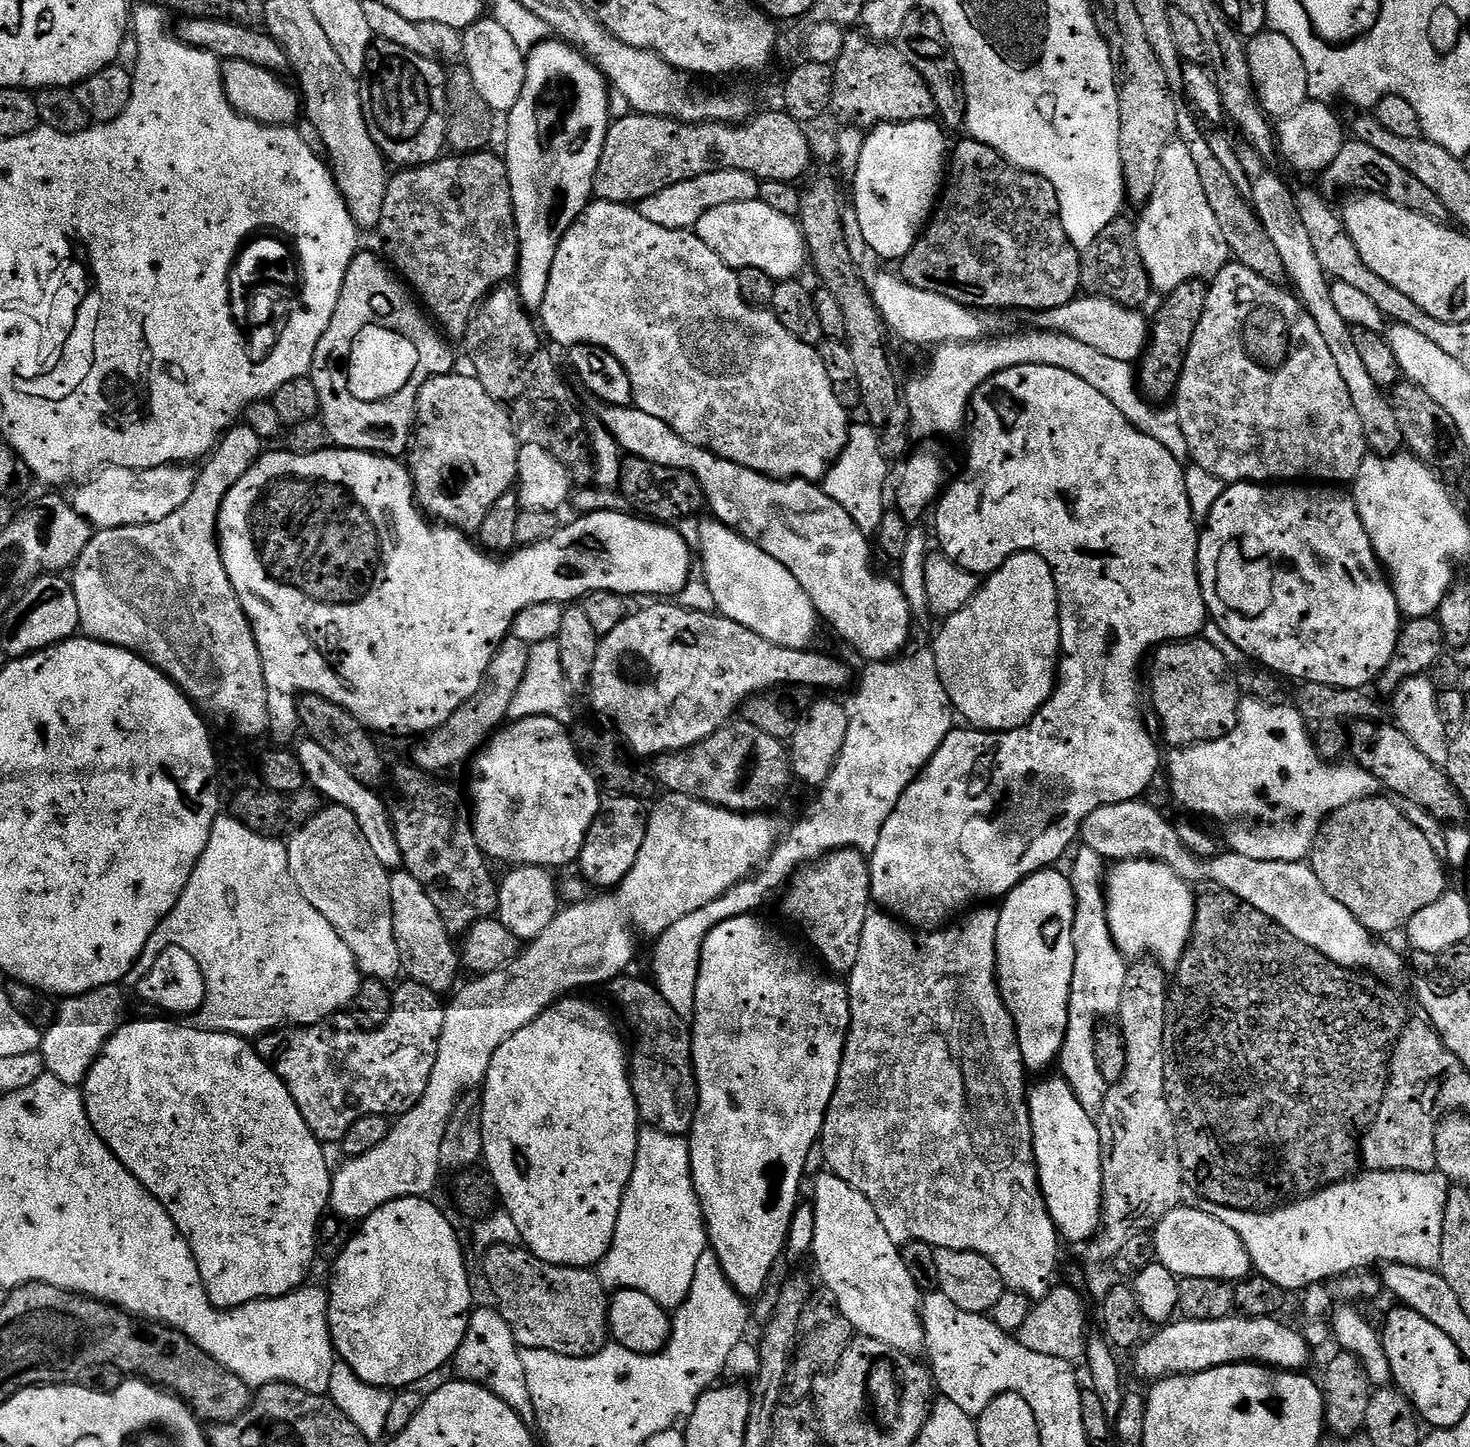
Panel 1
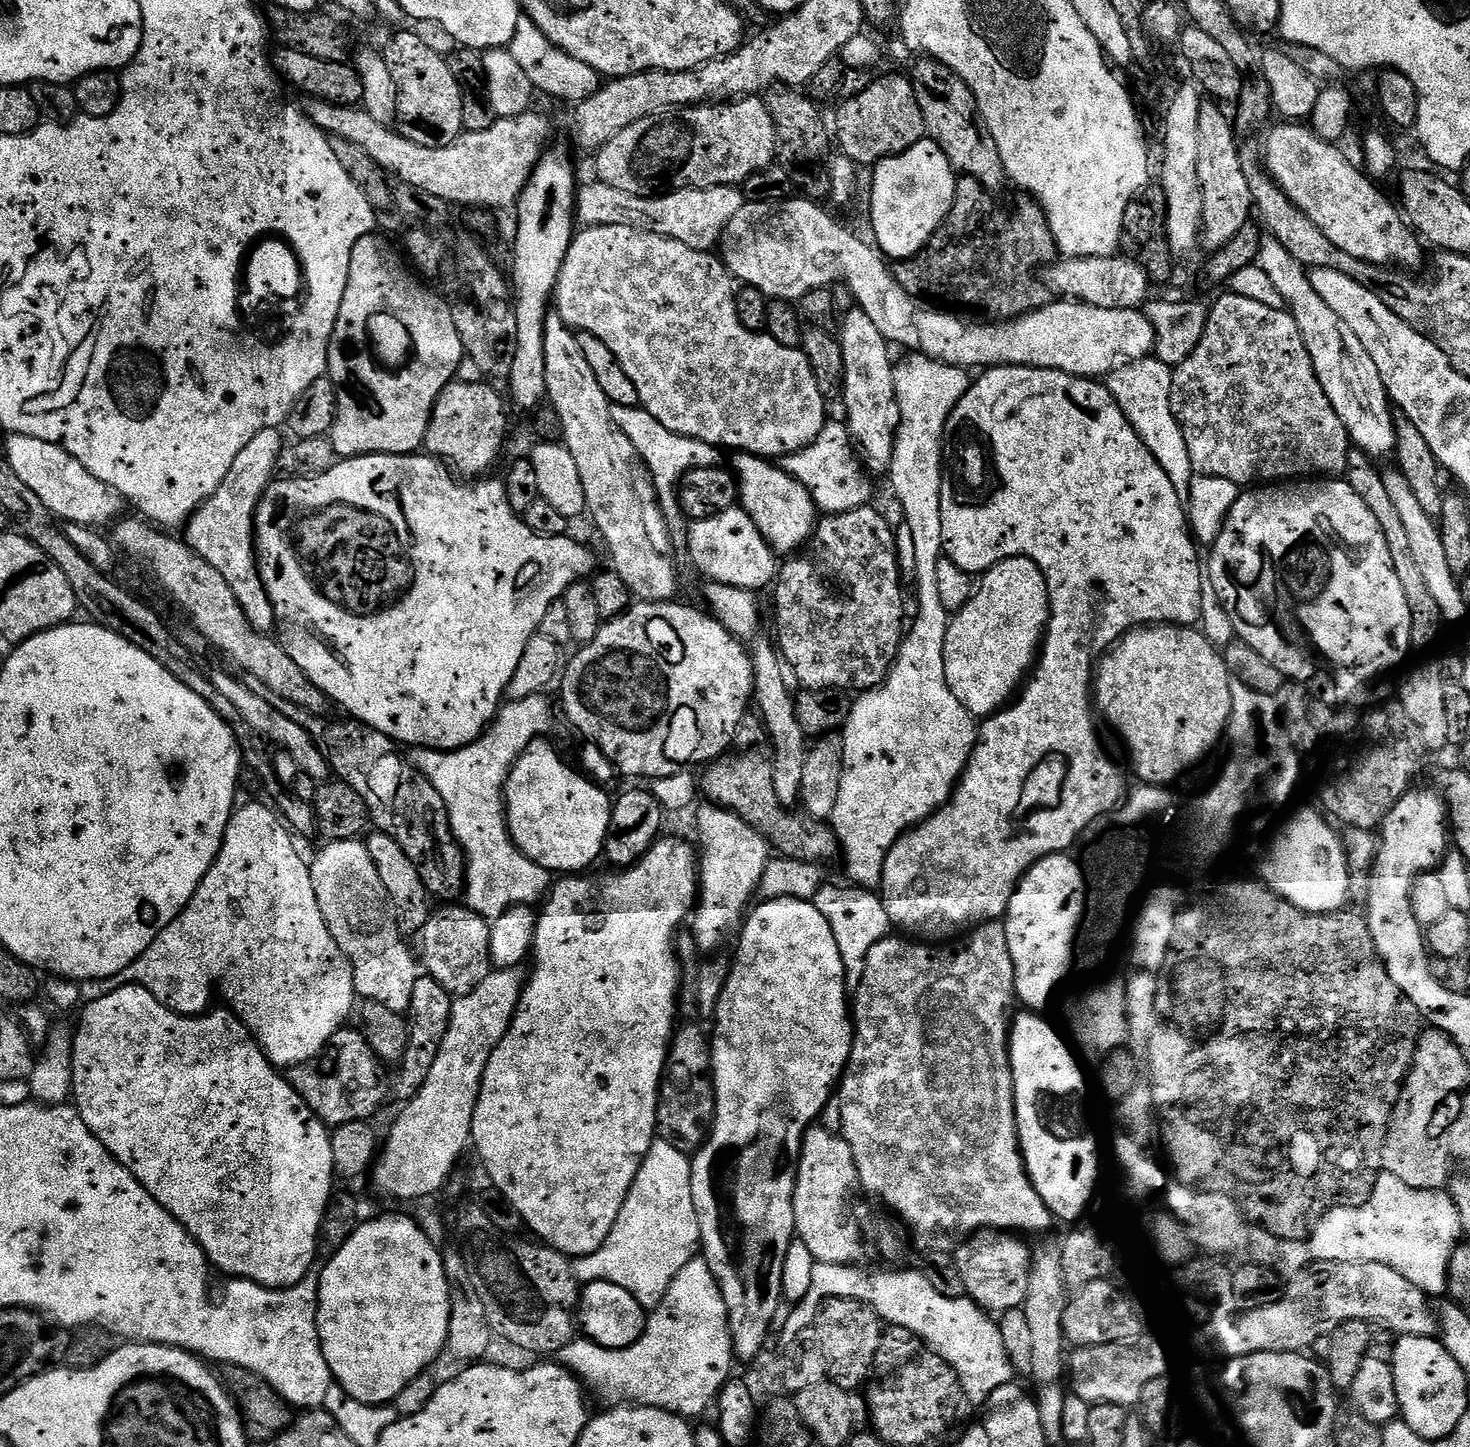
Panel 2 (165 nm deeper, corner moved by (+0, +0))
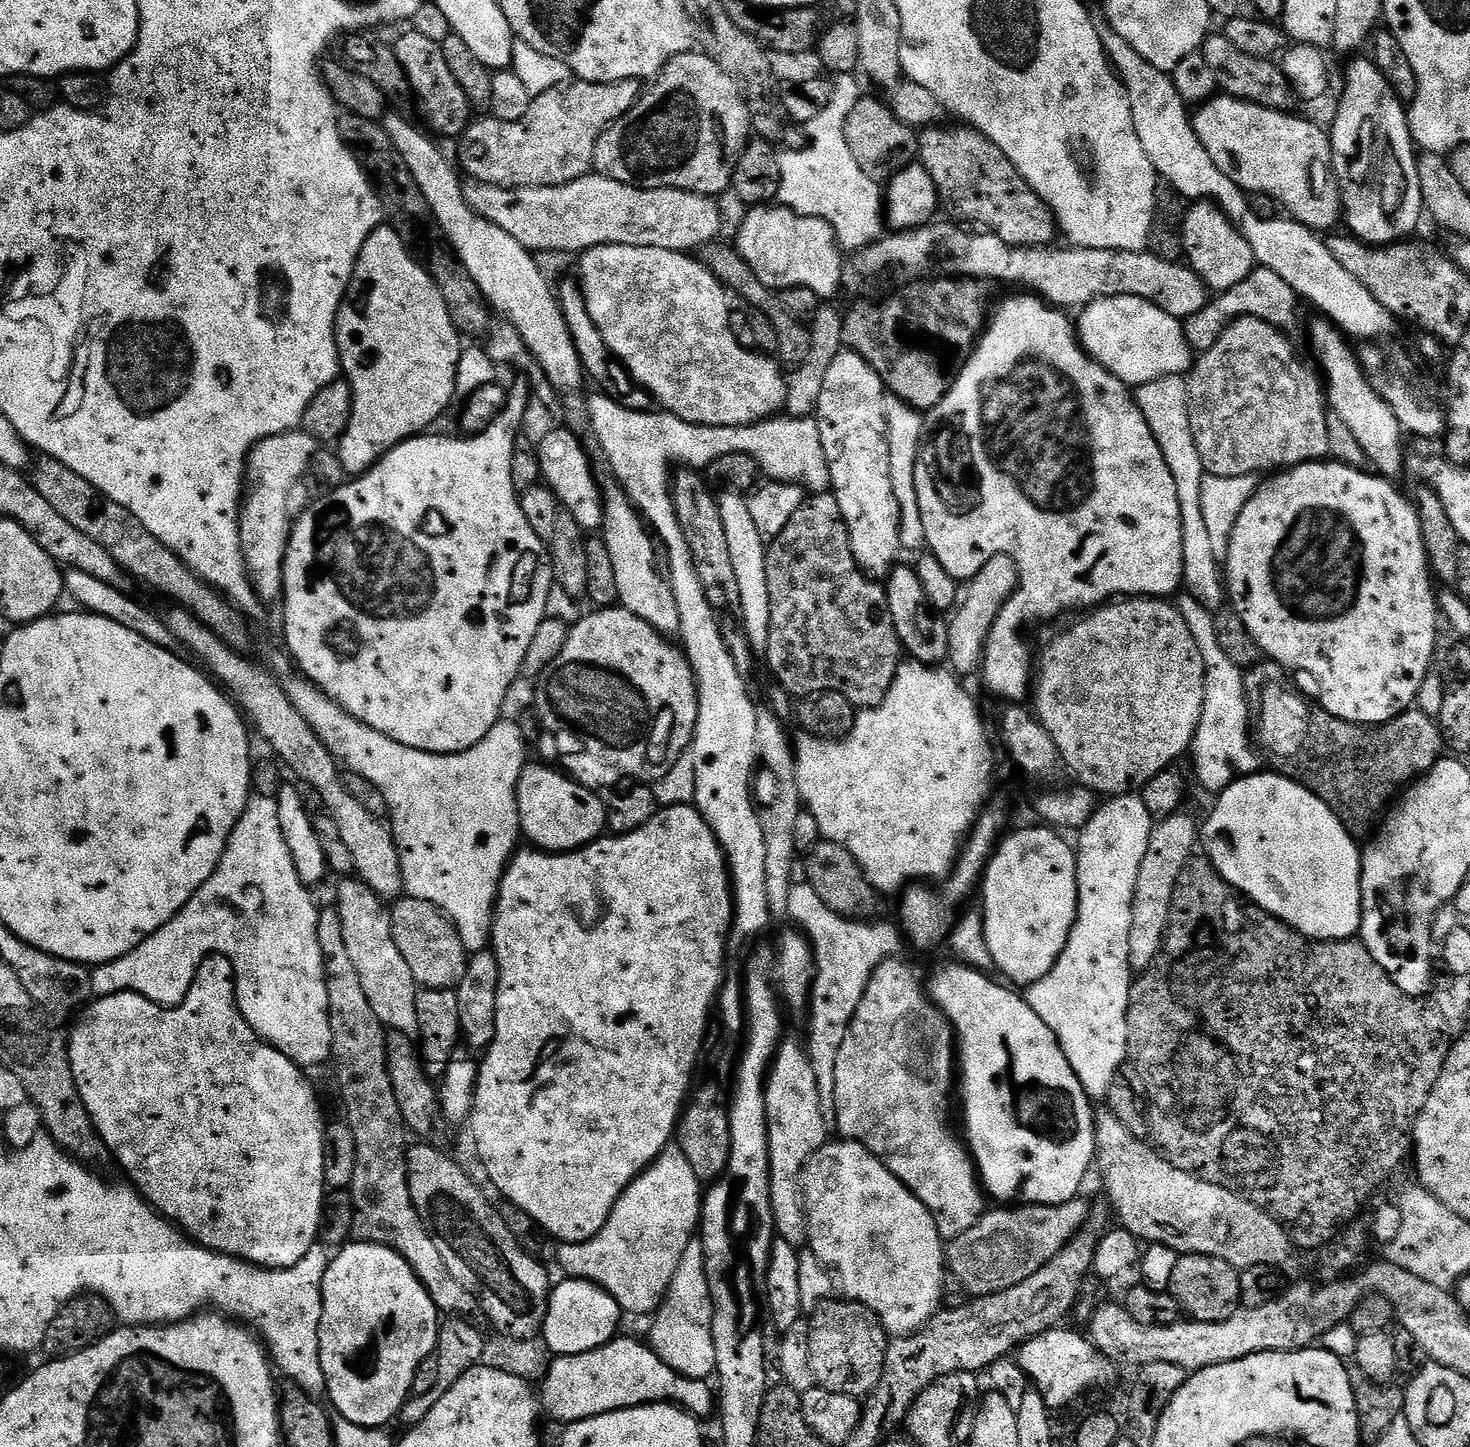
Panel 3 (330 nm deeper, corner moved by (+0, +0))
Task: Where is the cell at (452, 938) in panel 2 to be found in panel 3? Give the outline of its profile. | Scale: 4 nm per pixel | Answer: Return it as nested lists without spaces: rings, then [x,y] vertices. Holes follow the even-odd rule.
[[[413,896],[395,901],[390,911],[394,942],[398,942],[398,950],[402,950],[402,958],[406,958],[406,966],[410,966],[410,974],[414,974],[417,985],[420,988],[459,988],[462,978],[466,978],[470,954],[462,946],[456,925],[433,904]]]

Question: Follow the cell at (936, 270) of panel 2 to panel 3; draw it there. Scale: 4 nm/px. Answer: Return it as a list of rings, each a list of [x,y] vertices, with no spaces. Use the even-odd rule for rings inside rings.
[[[947,275],[941,280],[920,280],[917,284],[908,284],[901,292],[894,293],[881,304],[853,303],[856,305],[849,312],[847,310],[843,313],[843,347],[866,358],[868,365],[882,378],[885,389],[921,414],[931,412],[934,406],[938,406],[938,402],[942,402],[950,390],[958,362],[971,356],[990,319],[989,285],[980,278]]]

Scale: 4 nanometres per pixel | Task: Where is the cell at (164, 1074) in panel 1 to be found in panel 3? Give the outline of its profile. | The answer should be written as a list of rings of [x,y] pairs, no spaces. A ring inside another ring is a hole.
[[[213,952],[212,955],[206,957],[202,962],[202,966],[198,966],[196,981],[190,986],[186,998],[181,1004],[177,1004],[174,1008],[163,1008],[161,1004],[150,1002],[150,998],[146,998],[142,994],[119,992],[118,994],[110,994],[109,996],[93,999],[91,1003],[83,1009],[79,1019],[80,1018],[81,1020],[77,1022],[76,1029],[73,1030],[72,1036],[70,1032],[70,1035],[67,1037],[70,1066],[74,1070],[74,1082],[82,1094],[82,1102],[86,1106],[86,1110],[94,1122],[96,1133],[104,1139],[104,1145],[108,1148],[111,1159],[116,1159],[117,1162],[124,1167],[125,1174],[129,1176],[127,1179],[131,1181],[136,1191],[139,1192],[161,1216],[179,1226],[189,1237],[191,1237],[191,1239],[201,1244],[204,1248],[208,1248],[211,1252],[221,1252],[223,1256],[234,1256],[237,1260],[246,1260],[249,1264],[271,1269],[292,1268],[298,1262],[302,1262],[302,1258],[306,1258],[308,1251],[318,1243],[318,1237],[320,1235],[320,1215],[322,1214],[322,1206],[324,1205],[324,1198],[326,1195],[324,1171],[322,1170],[322,1142],[324,1141],[326,1117],[320,1113],[320,1104],[316,1101],[316,1092],[312,1089],[311,1082],[304,1077],[307,1076],[305,1069],[295,1064],[290,1058],[286,1058],[286,1054],[282,1054],[276,1048],[271,1048],[269,1044],[260,1039],[257,1032],[246,1022],[246,1018],[240,1012],[240,1007],[236,1004],[236,975],[234,974],[234,966],[230,962],[230,958],[226,958],[217,952]]]

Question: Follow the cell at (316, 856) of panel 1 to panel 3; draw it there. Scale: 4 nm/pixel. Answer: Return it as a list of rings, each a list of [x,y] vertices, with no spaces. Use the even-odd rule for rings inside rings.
[[[348,878],[343,881],[340,893],[336,896],[334,907],[342,918],[342,934],[346,938],[346,950],[354,967],[358,969],[358,979],[362,981],[362,990],[366,990],[366,998],[370,1006],[374,1006],[374,1014],[384,1023],[385,1029],[401,1032],[416,1038],[420,1035],[420,1011],[416,1005],[418,985],[414,974],[410,974],[410,966],[406,966],[406,958],[402,958],[402,950],[398,950],[398,942],[394,942],[392,933],[392,913],[385,901],[374,894],[359,878]]]

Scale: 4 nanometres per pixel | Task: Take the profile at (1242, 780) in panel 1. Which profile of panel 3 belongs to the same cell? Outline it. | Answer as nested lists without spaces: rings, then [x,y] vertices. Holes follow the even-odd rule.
[[[1187,594],[1179,597],[1178,607],[1186,626],[1190,626],[1190,634],[1194,634],[1194,642],[1198,642],[1198,650],[1202,650],[1202,662],[1206,666],[1206,698],[1198,730],[1192,740],[1190,760],[1192,756],[1197,782],[1206,791],[1219,794],[1241,776],[1257,775],[1262,768],[1261,757],[1250,735],[1250,720],[1248,724],[1250,701],[1248,689],[1244,687],[1245,673],[1234,662],[1230,662],[1230,658],[1226,658],[1226,653],[1218,642],[1213,609],[1202,606],[1198,598]]]

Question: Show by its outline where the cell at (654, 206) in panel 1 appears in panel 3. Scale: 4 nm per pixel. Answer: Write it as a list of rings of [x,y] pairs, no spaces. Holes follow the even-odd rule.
[[[589,174],[569,184],[541,188],[463,185],[466,202],[533,254],[583,253],[603,244],[650,246],[689,254],[711,244],[720,232],[720,208],[711,196],[677,188],[635,188],[609,176]]]

